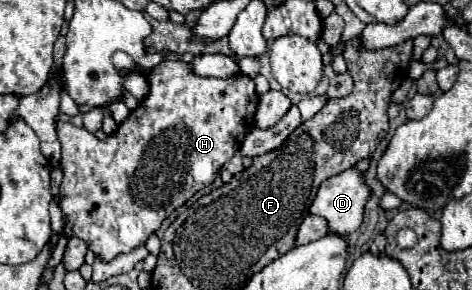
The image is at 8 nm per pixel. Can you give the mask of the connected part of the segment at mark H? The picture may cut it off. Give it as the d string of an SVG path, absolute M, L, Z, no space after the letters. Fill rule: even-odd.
M162 62L150 72L150 92L140 106L120 124L120 128L98 140L86 128L58 122L58 138L64 148L62 212L66 214L66 236L86 238L90 250L102 260L112 260L122 252L132 252L156 232L164 218L188 202L198 190L214 182L220 168L236 154L242 138L254 128L258 94L254 80L246 74L230 78L200 78L186 62Z

